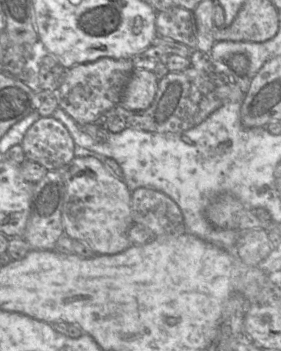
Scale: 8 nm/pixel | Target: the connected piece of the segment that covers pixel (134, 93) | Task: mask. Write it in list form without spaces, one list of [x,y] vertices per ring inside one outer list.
[[[134,68],[124,88],[120,103],[130,110],[147,109],[156,95],[157,82],[158,79],[153,71]]]

